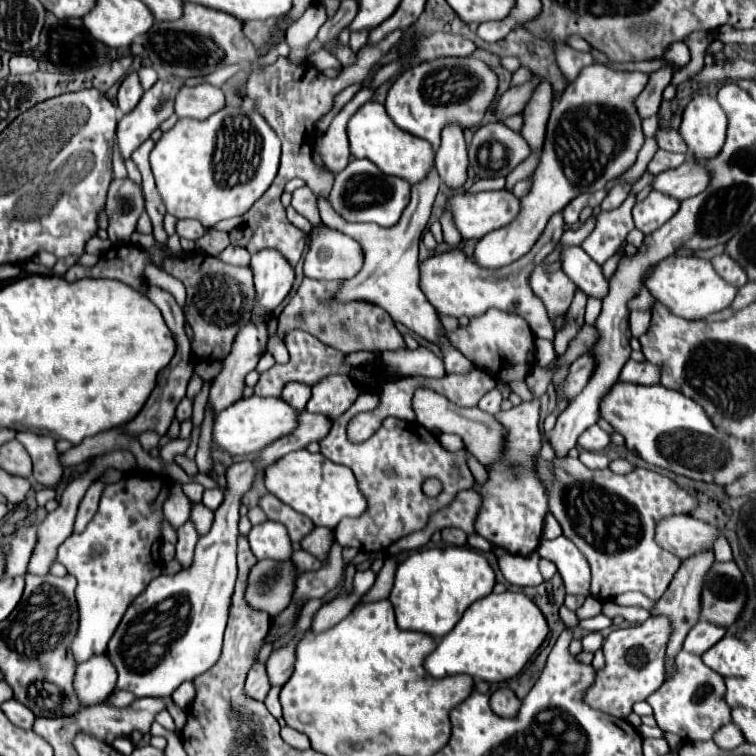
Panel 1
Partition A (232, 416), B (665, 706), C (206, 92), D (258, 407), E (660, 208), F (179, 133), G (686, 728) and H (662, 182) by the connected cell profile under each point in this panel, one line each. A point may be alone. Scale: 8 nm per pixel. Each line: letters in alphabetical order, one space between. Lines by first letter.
A D
B G
C
E
F
H

